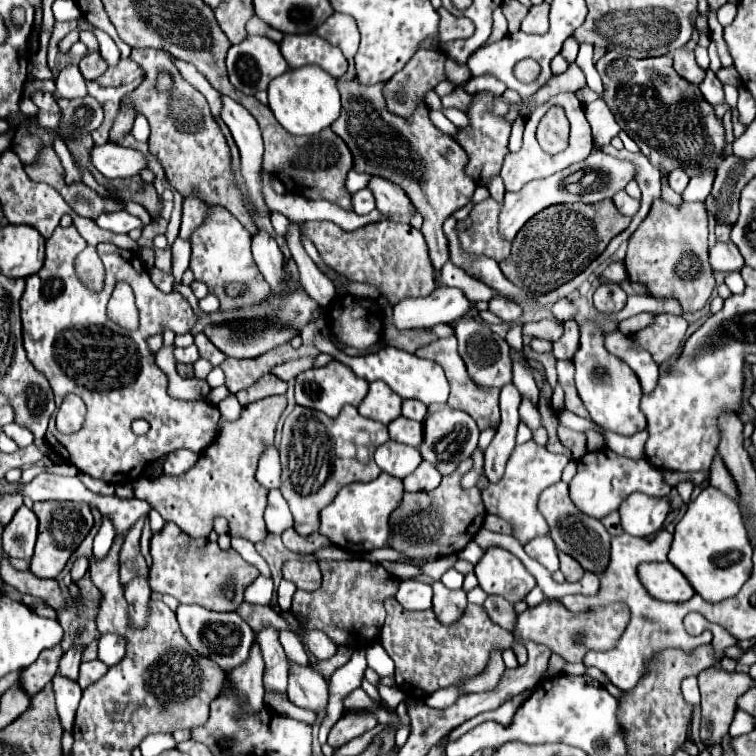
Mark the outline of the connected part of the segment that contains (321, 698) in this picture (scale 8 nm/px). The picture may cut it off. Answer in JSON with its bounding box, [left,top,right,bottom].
[287,662,327,714]

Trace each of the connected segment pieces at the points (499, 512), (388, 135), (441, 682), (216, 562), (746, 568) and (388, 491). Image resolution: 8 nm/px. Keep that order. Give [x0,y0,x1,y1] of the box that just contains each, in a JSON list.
[[483,440,567,544],[331,80,475,274],[381,598,515,700],[149,522,259,612],[669,486,753,604],[321,472,403,552]]

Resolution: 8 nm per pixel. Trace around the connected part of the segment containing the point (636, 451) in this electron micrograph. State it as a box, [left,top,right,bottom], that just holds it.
[603,430,647,460]

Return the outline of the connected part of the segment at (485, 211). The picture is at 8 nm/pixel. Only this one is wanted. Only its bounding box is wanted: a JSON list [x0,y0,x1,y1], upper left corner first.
[457,198,511,260]

